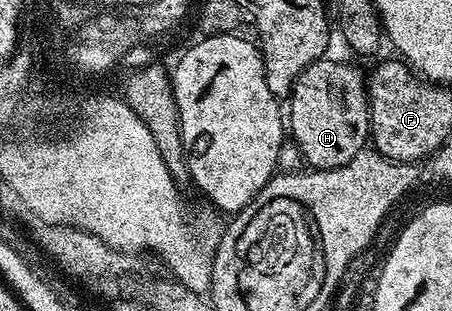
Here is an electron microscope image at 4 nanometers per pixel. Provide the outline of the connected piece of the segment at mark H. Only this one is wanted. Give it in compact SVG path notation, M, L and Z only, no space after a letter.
M322 59L299 75L287 98L287 129L306 166L313 169L343 167L366 148L369 136L367 77L353 65Z

